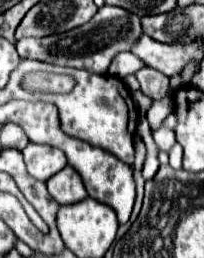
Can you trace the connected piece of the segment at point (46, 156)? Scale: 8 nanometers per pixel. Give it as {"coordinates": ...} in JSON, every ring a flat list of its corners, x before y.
{"coordinates":[[28,142,28,146,22,150,28,174,36,180,48,180,56,172,60,172,66,166,66,156,62,150,46,144,34,144]]}

